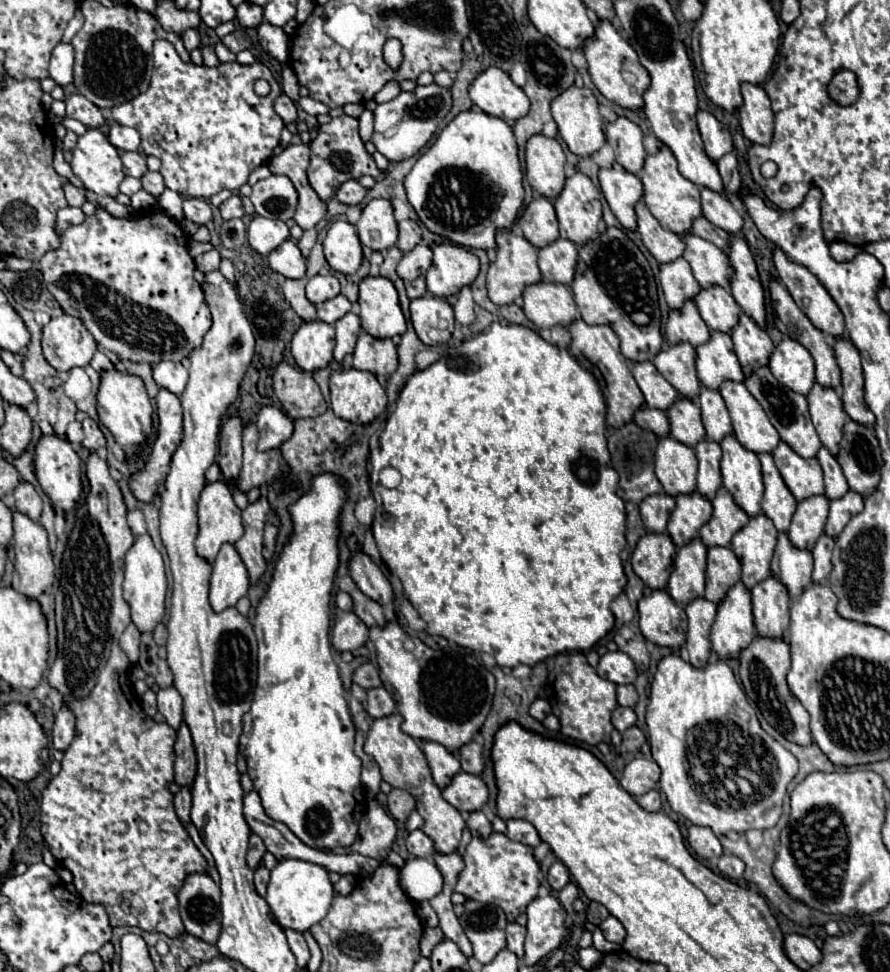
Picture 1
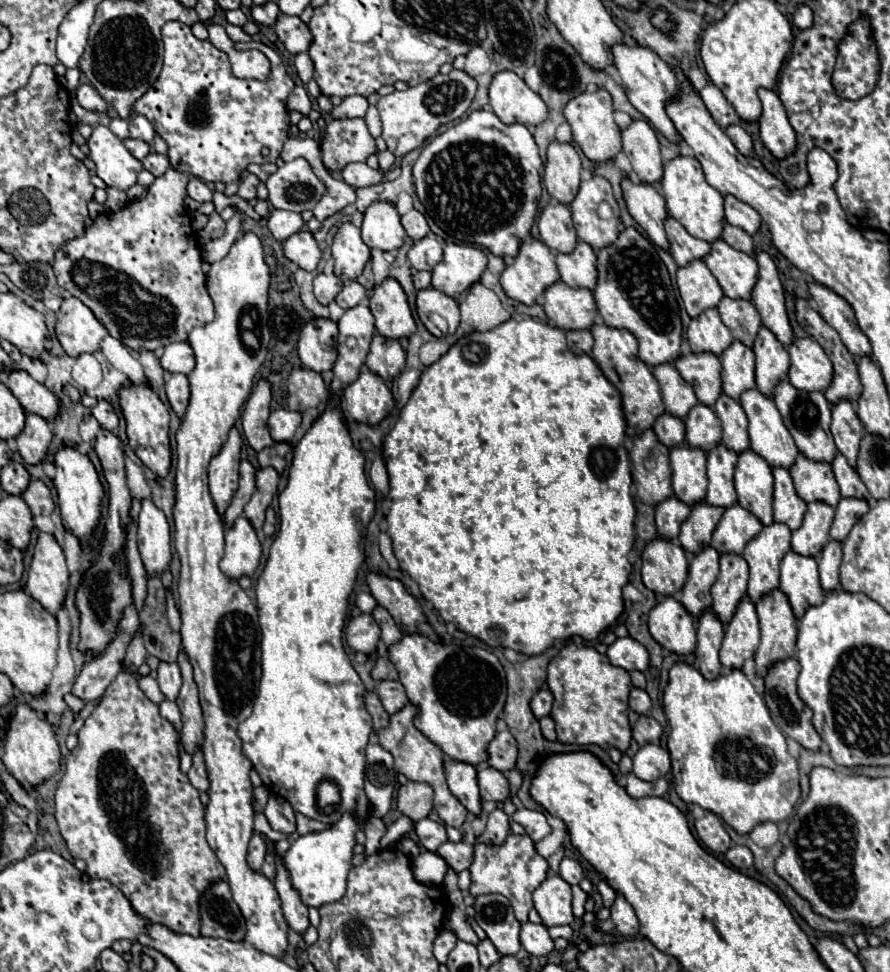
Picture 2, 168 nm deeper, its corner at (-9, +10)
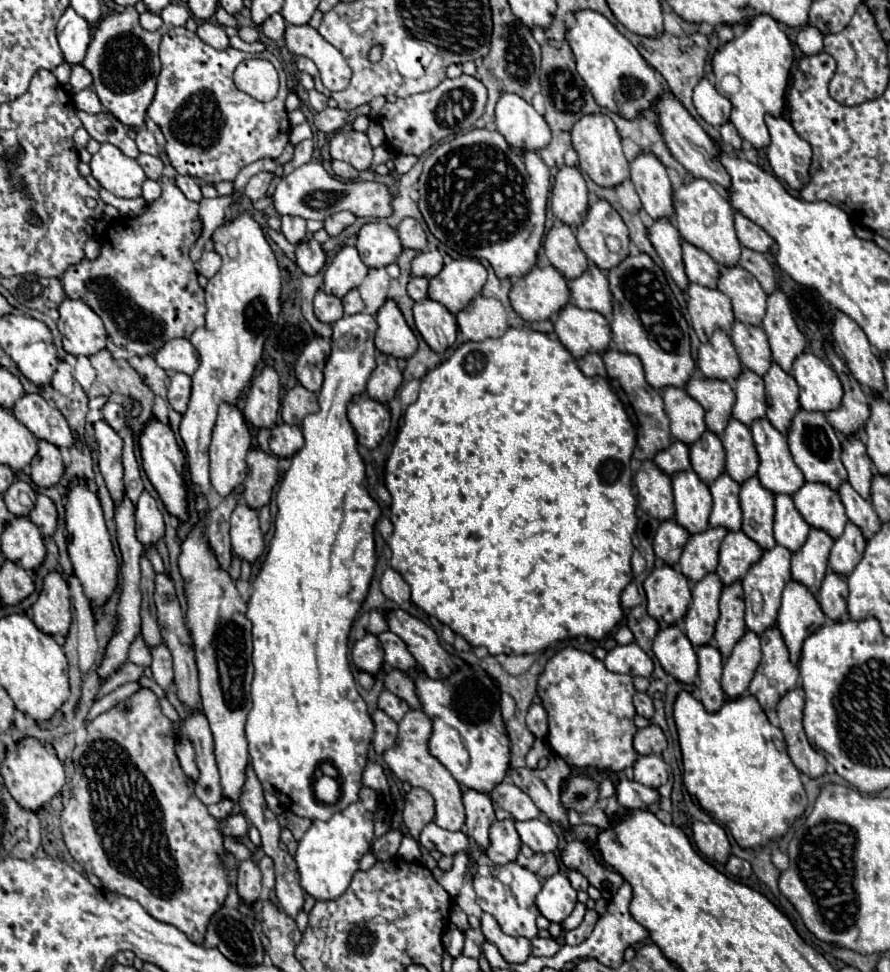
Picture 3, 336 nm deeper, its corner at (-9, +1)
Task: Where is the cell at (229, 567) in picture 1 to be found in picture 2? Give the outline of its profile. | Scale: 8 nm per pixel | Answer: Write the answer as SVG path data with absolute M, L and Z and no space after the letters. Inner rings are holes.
M244 516L236 518L234 526L226 530L226 554L220 560L220 570L232 580L244 574L252 576L260 564L260 554L262 546L250 520Z

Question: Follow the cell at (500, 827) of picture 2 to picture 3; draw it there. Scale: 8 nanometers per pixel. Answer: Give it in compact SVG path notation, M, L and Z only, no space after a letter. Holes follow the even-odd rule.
M514 819L496 821L490 827L490 845L484 855L496 865L506 865L516 859L520 851L520 837L514 829Z

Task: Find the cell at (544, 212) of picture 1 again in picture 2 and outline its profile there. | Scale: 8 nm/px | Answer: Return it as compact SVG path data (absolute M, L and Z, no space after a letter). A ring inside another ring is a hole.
M548 204L538 218L538 228L540 228L540 240L550 250L570 254L576 248L578 238L568 206Z

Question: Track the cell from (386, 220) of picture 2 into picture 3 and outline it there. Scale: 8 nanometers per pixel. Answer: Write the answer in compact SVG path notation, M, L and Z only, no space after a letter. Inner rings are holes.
M374 221L358 231L358 253L368 267L386 267L402 253L402 243L394 227Z

